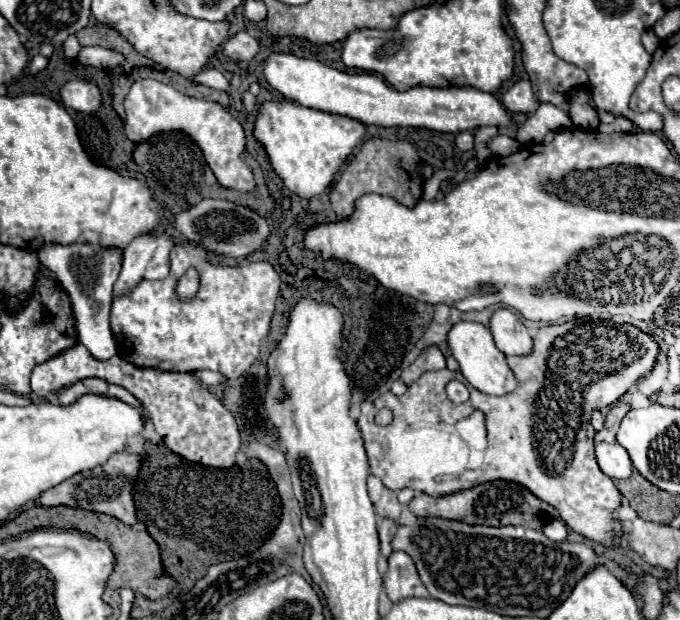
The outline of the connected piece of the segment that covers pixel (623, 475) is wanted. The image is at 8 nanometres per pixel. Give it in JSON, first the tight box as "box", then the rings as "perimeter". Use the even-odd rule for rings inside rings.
{"box":[596,443,632,479],"perimeter":[[[598,443],[596,459],[600,469],[612,479],[628,479],[632,475],[632,461],[628,451],[618,443]]]}

